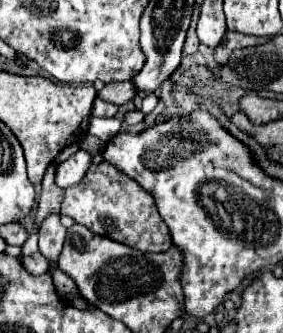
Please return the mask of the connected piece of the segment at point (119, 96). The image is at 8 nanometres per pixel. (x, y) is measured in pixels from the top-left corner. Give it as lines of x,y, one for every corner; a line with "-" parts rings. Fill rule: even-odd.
125,81
125,83
107,83
99,93
97,97
103,99
103,101
109,101
113,105
125,105
127,101
133,101
135,99
135,87
133,83

